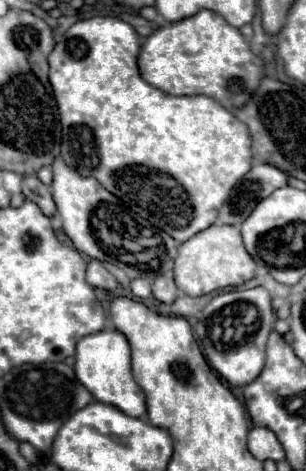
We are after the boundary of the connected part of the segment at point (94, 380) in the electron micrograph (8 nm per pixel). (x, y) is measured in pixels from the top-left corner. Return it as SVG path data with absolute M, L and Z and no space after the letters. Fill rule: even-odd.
M114 328L84 336L76 344L76 364L74 364L76 378L80 384L100 402L108 402L128 416L144 416L146 414L146 398L140 386L132 378L132 368L130 368L130 346L124 334L120 334Z

